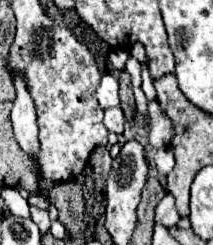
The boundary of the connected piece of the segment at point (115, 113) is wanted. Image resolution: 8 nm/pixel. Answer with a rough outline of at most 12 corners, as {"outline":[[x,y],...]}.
{"outline":[[119,106],[105,110],[107,130],[121,136],[125,116]]}

